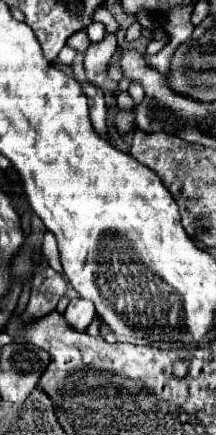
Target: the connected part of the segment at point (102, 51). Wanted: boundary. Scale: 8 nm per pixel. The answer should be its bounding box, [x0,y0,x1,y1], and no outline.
[84,33,118,89]

